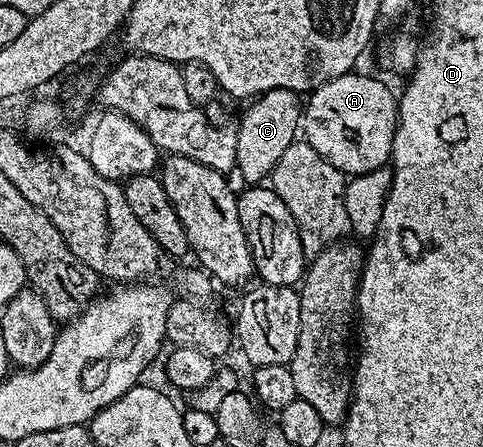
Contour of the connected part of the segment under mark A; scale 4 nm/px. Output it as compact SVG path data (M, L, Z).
M351 72L325 82L309 95L304 106L304 138L312 148L347 176L372 172L391 161L394 134L398 130L398 98L378 78Z

